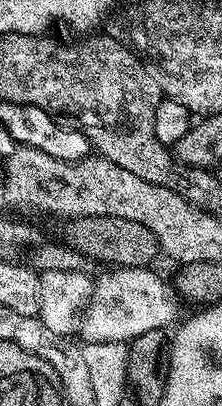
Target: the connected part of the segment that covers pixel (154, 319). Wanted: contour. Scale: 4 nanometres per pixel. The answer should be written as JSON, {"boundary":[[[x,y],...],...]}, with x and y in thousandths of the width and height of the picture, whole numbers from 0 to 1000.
{"boundary":[[[559,660],[536,670],[477,670],[486,675],[459,685],[437,682],[414,717],[414,739],[369,788],[369,823],[374,813],[383,823],[374,830],[405,842],[581,845],[595,835],[640,828],[640,818],[788,805],[820,783],[820,771],[811,773],[820,736],[797,724],[788,702],[757,697],[752,704],[694,667],[698,663],[685,660],[640,665]]]}

